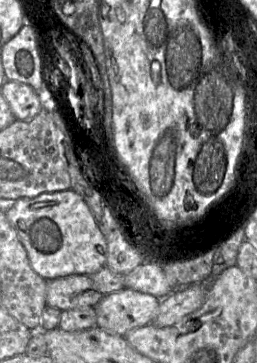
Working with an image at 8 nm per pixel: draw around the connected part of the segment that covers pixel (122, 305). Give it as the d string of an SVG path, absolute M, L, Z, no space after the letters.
M130 288L104 295L95 307L97 326L125 336L129 331L153 322L160 300Z

